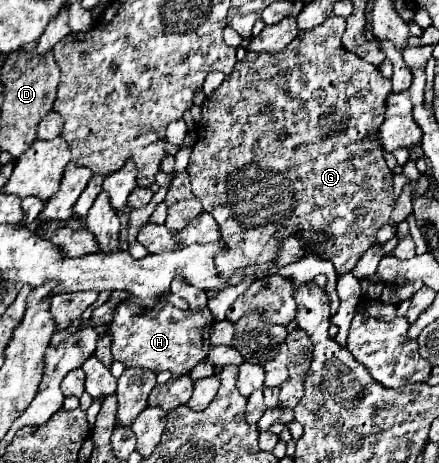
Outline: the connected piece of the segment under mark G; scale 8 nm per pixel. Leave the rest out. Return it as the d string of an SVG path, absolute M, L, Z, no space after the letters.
M328 16L322 24L316 28L304 30L306 34L294 38L282 52L270 54L270 52L246 52L244 60L240 60L234 70L224 78L222 86L214 90L202 104L202 120L200 120L200 132L198 140L192 148L190 162L188 162L188 174L192 180L192 192L194 196L202 202L204 212L208 212L220 226L222 232L222 242L226 244L226 252L216 256L216 268L220 274L226 278L232 276L238 268L246 268L250 264L264 264L276 256L278 250L278 240L294 234L298 230L320 230L326 234L336 236L332 244L326 246L328 256L332 258L337 275L348 273L355 266L360 257L374 244L376 240L376 230L388 224L390 212L394 210L394 196L392 196L392 172L386 166L384 160L384 148L380 144L380 120L384 120L384 100L388 98L392 84L390 80L382 78L376 66L370 62L358 58L356 54L344 50L340 44L342 32L344 32L344 18L340 16Z

